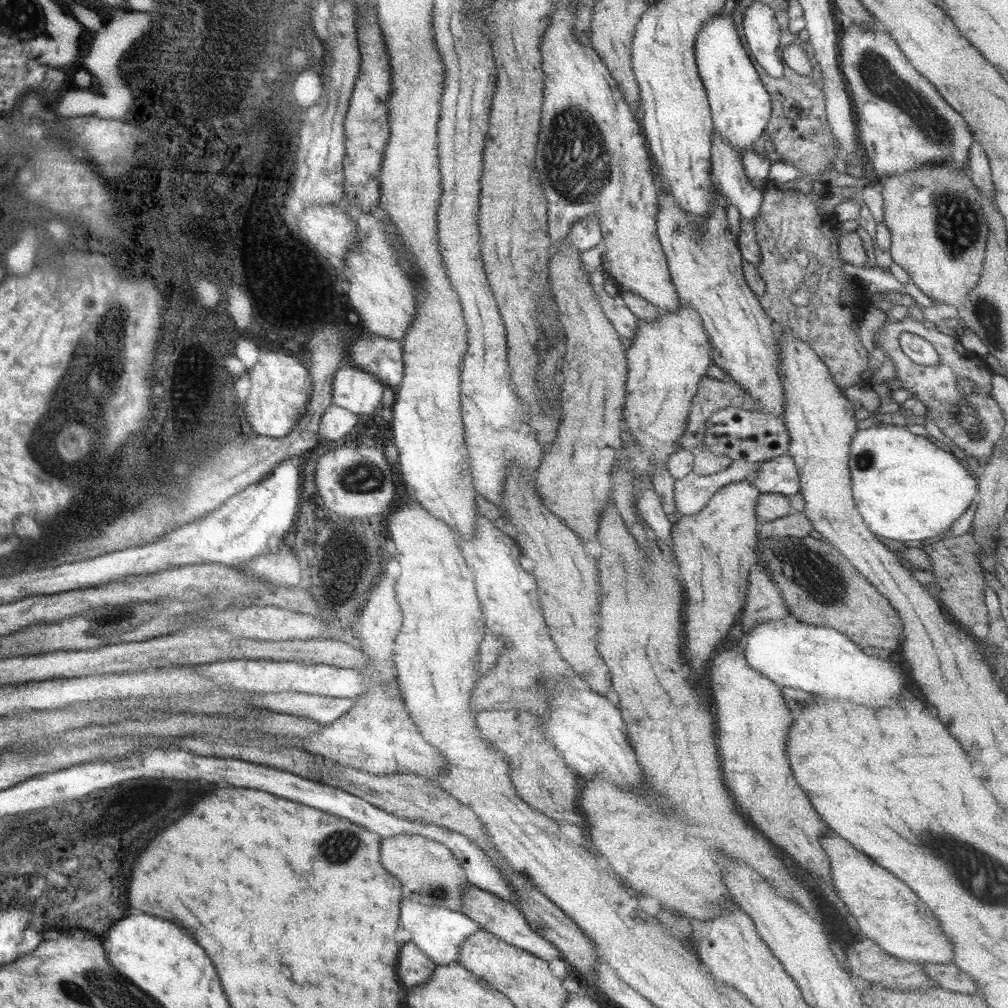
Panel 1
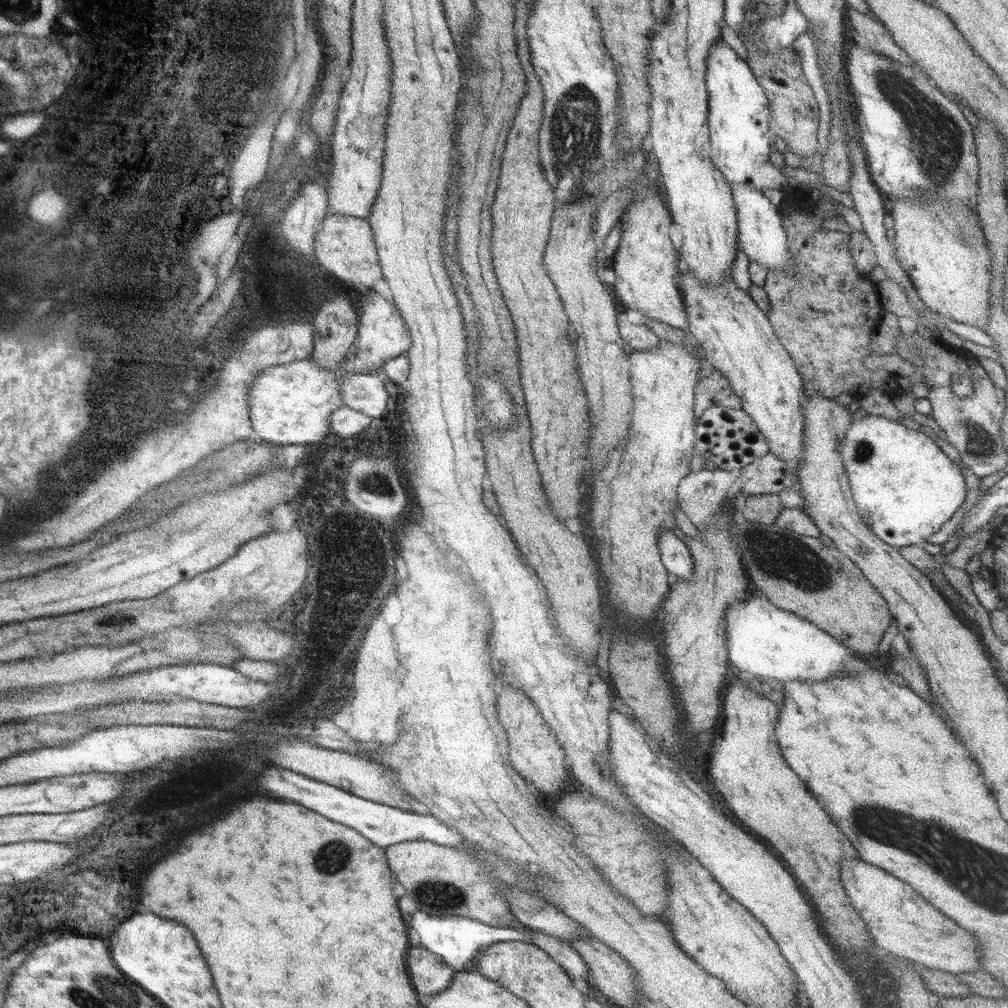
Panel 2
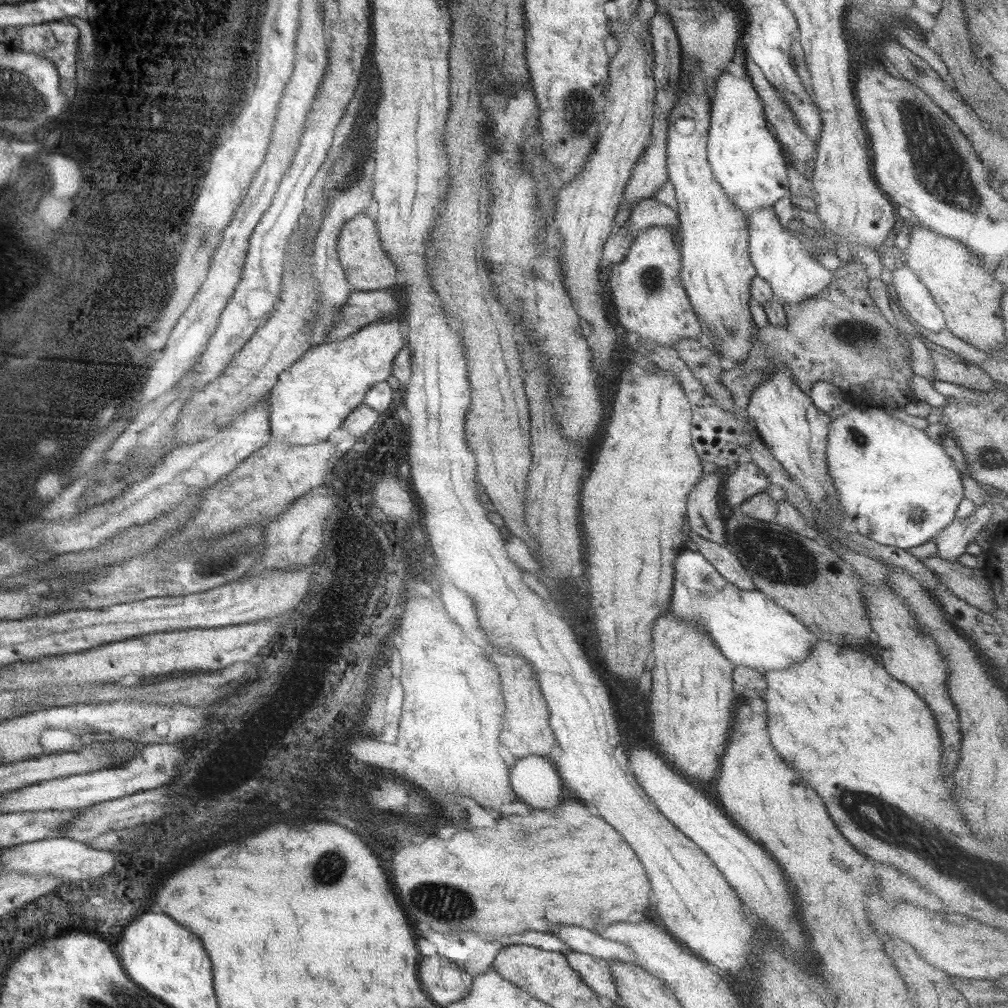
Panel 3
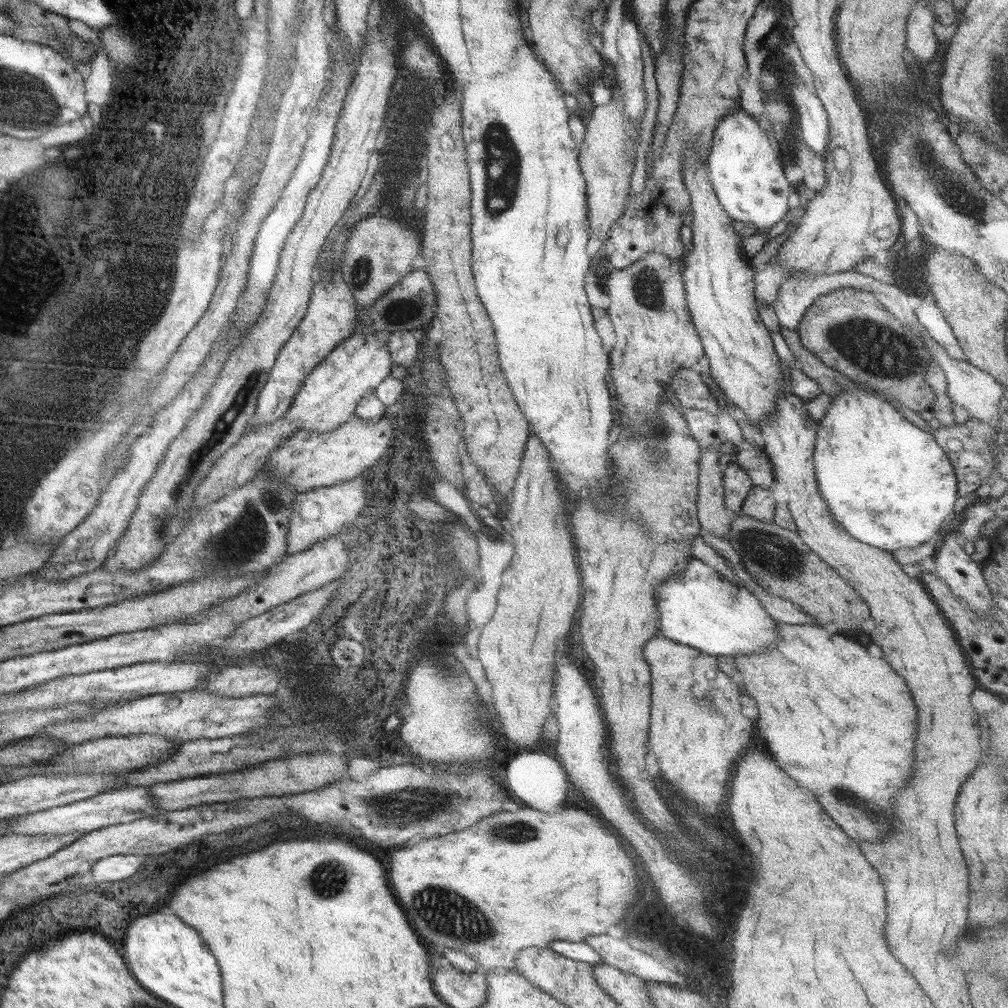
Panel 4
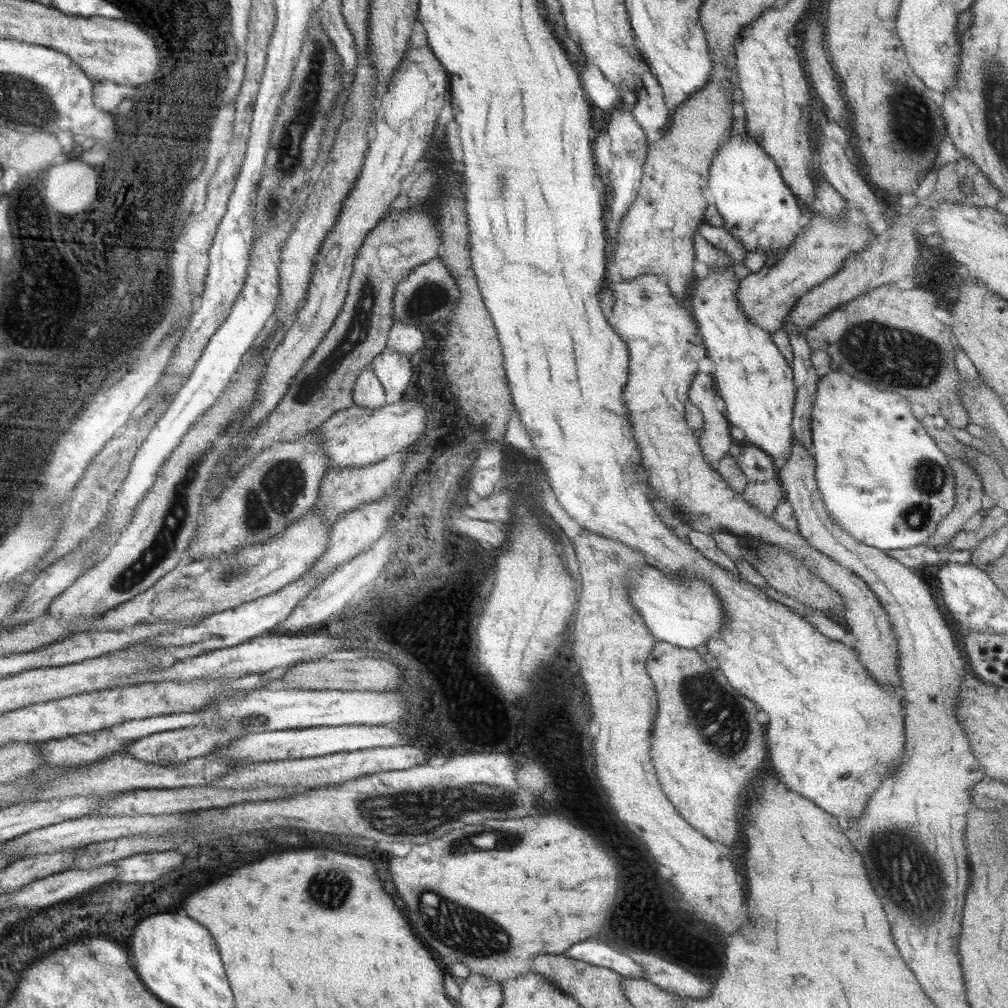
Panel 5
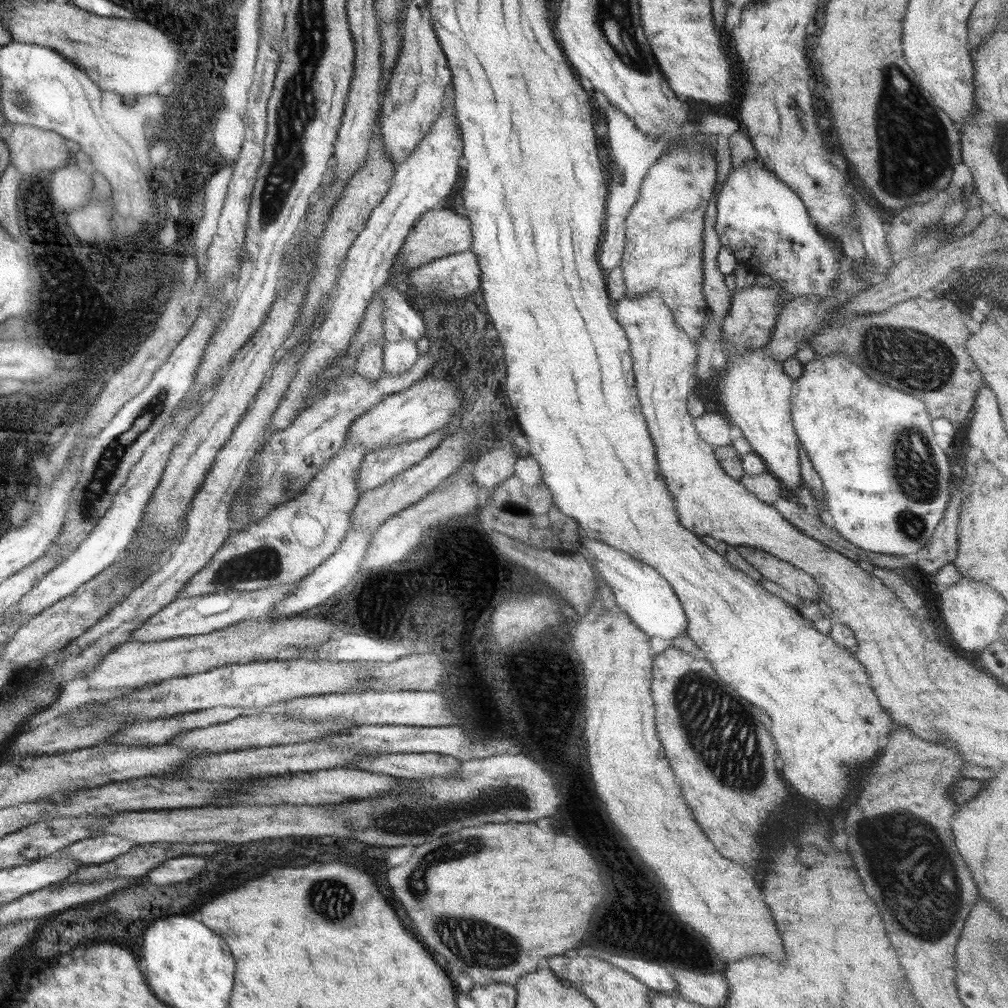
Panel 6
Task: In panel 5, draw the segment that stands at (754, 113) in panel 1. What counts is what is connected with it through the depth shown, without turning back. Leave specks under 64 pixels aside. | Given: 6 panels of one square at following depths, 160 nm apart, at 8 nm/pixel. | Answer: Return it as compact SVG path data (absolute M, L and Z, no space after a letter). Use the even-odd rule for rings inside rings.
M731 136L720 146L720 152L712 157L709 168L709 204L714 204L724 220L726 228L738 239L746 250L780 254L803 231L801 203L799 198L784 182L781 170L764 148L750 136Z

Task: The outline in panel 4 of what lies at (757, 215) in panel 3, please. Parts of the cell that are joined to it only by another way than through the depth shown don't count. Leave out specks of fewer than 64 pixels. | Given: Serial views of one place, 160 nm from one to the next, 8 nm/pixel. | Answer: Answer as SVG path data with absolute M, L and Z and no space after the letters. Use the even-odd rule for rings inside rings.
M853 270L821 275L809 275L808 273L796 273L795 275L790 275L779 286L779 293L775 298L777 301L773 302L773 309L778 317L779 324L786 326L786 328L789 328L790 330L797 331L798 323L802 320L803 314L818 297L846 287L878 292L878 290L882 288L882 284L876 282L874 277L865 276Z

